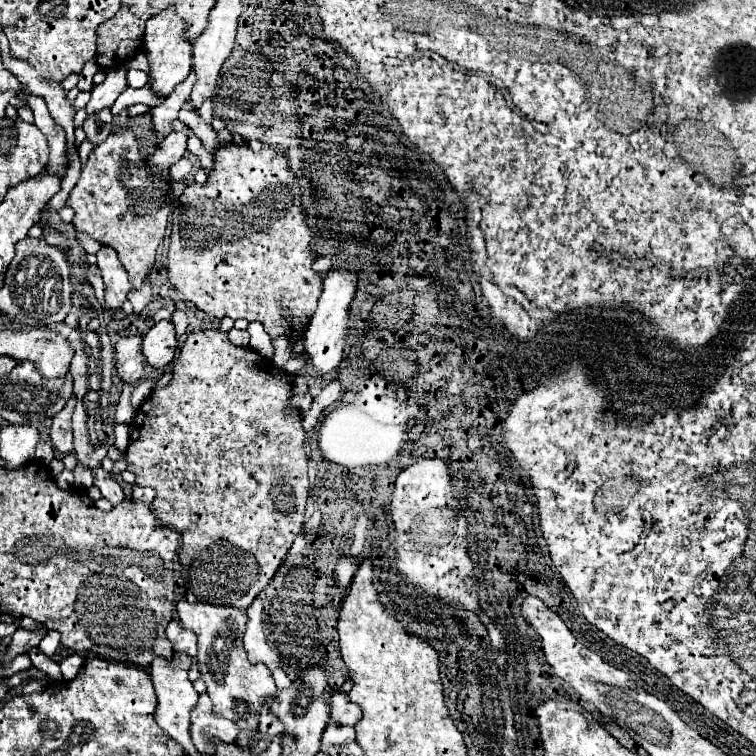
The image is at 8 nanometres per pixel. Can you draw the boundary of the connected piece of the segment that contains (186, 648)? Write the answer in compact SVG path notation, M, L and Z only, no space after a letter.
M175 619L167 625L167 639L171 641L175 651L183 651L183 653L187 653L191 657L197 655L197 641L195 641L193 631L181 627L181 623L175 621Z

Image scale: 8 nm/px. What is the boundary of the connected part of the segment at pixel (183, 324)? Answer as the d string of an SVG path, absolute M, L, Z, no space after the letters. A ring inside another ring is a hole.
M175 311L172 314L172 321L175 324L177 337L181 338L186 333L186 327L188 326L187 316L182 311Z

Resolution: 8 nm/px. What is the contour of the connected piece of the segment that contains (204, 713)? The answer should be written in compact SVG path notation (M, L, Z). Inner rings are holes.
M207 693L199 695L195 709L191 711L191 739L201 755L215 755L215 739L223 743L235 743L239 729L233 721L213 713Z

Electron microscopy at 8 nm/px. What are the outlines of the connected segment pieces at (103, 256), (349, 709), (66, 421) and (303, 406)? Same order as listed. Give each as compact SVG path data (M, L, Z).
M101 247L97 251L97 267L105 283L103 307L109 311L121 311L123 303L127 301L127 293L131 289L127 271L123 269L117 253L111 247Z
M335 693L329 701L331 705L331 717L335 721L339 721L341 725L357 725L357 719L361 719L361 709L357 707L357 703L349 703L349 699L345 699L347 693Z
M69 399L67 405L63 407L63 411L53 417L51 441L53 441L53 447L61 453L71 453L73 451L73 429L71 429L73 407L75 407L75 399Z
M293 395L293 397L287 401L287 407L295 407L295 409L299 409L301 413L305 413L305 411L311 407L311 401L313 401L311 395Z

